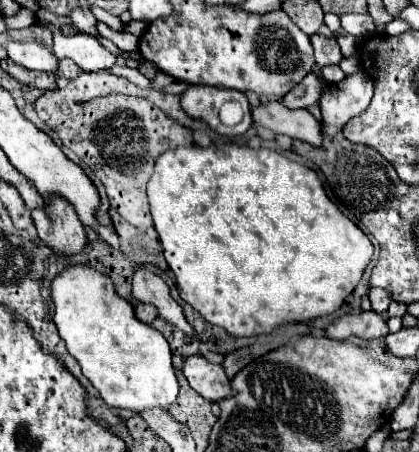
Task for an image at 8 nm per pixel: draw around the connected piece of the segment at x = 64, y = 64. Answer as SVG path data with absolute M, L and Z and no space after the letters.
M64 58L60 60L60 65L58 67L59 77L70 80L74 79L80 72L82 72L82 70L71 59Z

